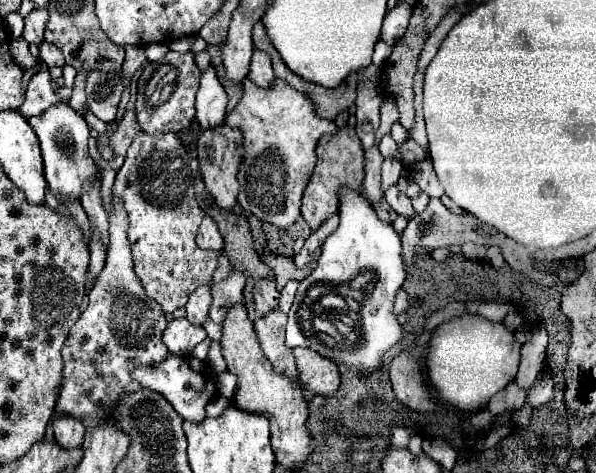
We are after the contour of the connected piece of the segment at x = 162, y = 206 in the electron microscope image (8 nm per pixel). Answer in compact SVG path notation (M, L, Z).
M140 131L134 137L134 141L128 149L126 161L114 181L114 193L124 201L128 219L130 219L128 241L132 247L132 257L134 257L134 271L140 277L148 297L158 301L162 305L164 313L172 313L178 307L184 307L192 289L212 281L212 273L218 265L218 253L202 251L202 249L198 249L198 245L194 241L200 221L204 217L202 209L196 203L196 195L194 195L196 173L198 173L198 161L188 157L186 149L182 147L182 143L176 135L172 135L172 133L170 135L168 133L150 135L150 133Z

